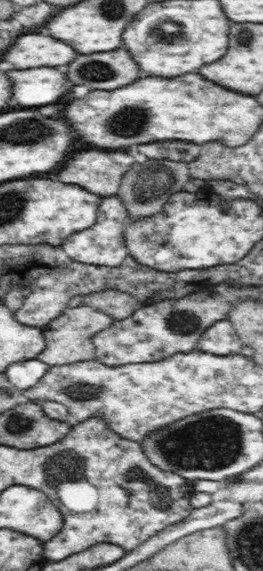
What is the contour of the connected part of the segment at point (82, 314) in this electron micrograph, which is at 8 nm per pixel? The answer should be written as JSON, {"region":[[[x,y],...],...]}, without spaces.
{"region":[[[81,304],[74,308],[66,307],[56,319],[52,319],[42,328],[45,349],[37,358],[49,367],[94,360],[96,358],[93,336],[113,324],[113,317],[92,306]]]}

